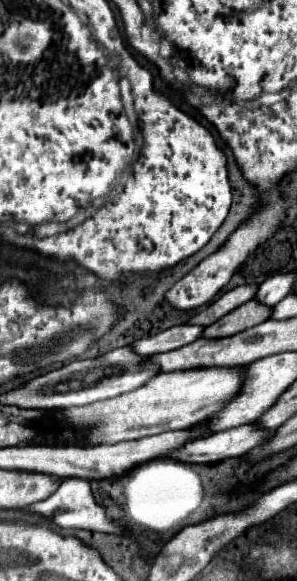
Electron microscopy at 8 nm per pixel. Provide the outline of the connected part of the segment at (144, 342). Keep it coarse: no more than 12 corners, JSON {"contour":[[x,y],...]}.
{"contour":[[198,325],[170,327],[130,347],[144,357],[192,343],[202,335]]}

